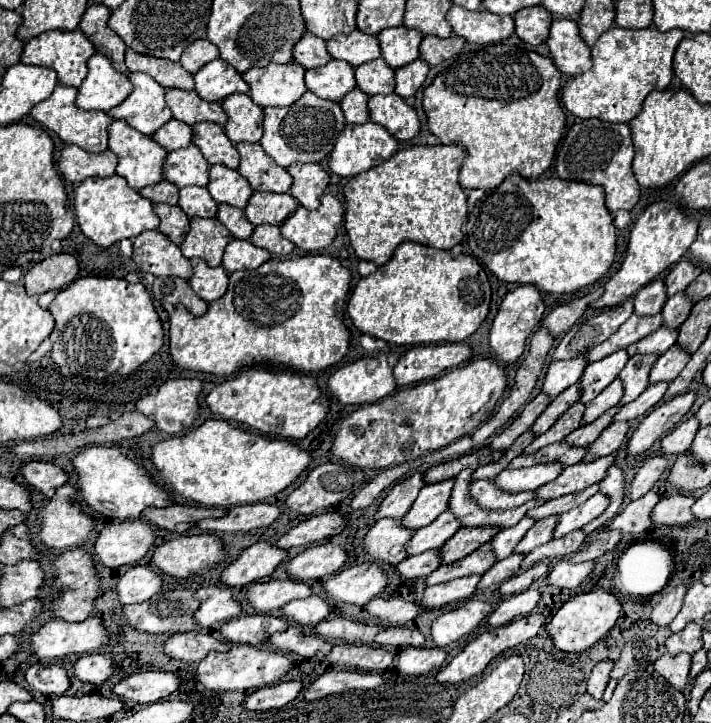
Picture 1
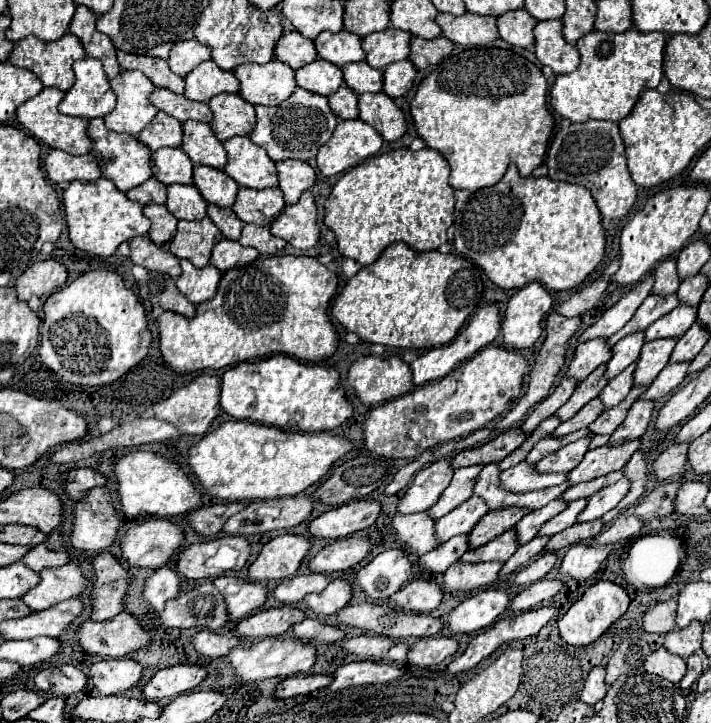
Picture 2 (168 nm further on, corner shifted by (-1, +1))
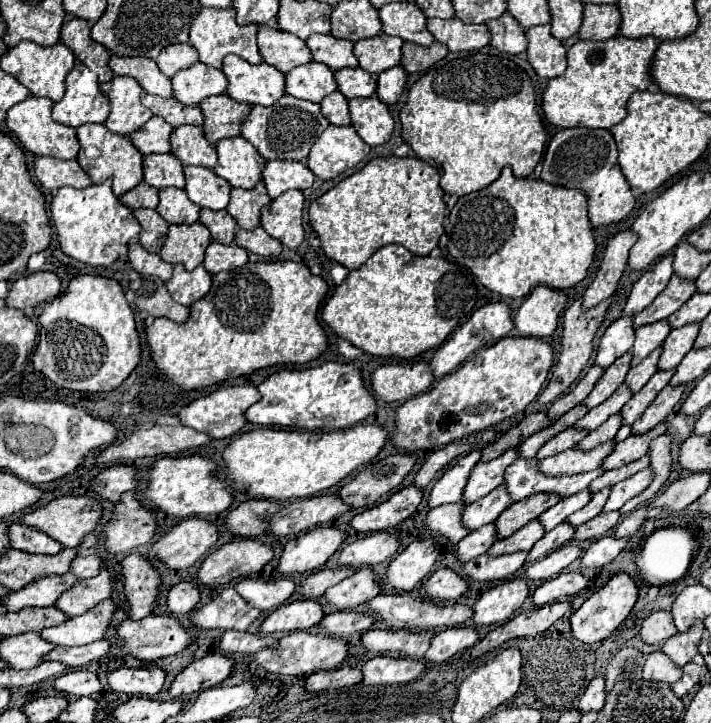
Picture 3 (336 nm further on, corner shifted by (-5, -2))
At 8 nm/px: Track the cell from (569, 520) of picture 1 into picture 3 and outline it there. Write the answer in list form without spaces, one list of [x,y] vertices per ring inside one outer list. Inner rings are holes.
[[[644,468],[640,470],[638,474],[626,478],[624,482],[618,482],[612,486],[612,492],[610,492],[610,498],[604,506],[602,512],[612,512],[612,510],[620,510],[620,506],[624,506],[630,498],[638,496],[648,484],[652,482],[652,468]]]

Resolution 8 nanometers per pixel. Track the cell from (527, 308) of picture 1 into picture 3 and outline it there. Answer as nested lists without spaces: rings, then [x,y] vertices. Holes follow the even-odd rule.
[[[536,286],[514,316],[516,334],[536,338],[552,336],[558,326],[558,316],[566,304],[568,298],[564,292],[548,286]]]

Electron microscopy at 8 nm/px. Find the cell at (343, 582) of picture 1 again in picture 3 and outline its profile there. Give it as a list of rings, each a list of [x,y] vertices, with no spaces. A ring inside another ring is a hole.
[[[434,538],[416,540],[408,544],[404,552],[400,552],[388,566],[388,582],[396,592],[410,592],[420,580],[424,580],[436,558],[440,554],[440,546]]]

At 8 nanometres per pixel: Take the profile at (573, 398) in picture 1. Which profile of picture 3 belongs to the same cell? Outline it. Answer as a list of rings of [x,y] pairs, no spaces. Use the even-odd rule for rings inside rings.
[[[626,352],[626,354],[620,356],[612,366],[606,368],[604,376],[596,382],[594,390],[592,390],[592,392],[588,394],[588,398],[584,400],[584,404],[586,404],[588,408],[594,408],[594,406],[598,406],[598,404],[602,404],[604,400],[610,398],[610,394],[624,382],[624,378],[626,378],[626,374],[628,374],[628,370],[630,370],[630,360],[632,360],[632,354]]]

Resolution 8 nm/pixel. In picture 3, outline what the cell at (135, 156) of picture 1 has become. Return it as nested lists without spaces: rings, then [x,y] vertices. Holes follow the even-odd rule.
[[[84,124],[76,128],[76,136],[80,142],[80,152],[76,162],[90,176],[92,184],[102,184],[104,180],[112,180],[112,190],[116,196],[132,190],[142,182],[142,154],[132,146],[128,136],[110,132],[104,124]]]

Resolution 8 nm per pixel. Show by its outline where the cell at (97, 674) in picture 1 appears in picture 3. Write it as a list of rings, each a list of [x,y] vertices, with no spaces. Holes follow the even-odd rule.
[[[120,668],[108,674],[108,684],[114,692],[132,696],[156,696],[166,680],[162,668]]]

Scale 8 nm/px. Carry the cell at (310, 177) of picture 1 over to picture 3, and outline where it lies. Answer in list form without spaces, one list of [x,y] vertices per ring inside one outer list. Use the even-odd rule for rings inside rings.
[[[272,160],[272,162],[266,162],[262,170],[262,180],[270,198],[276,198],[282,192],[292,190],[292,188],[296,190],[310,188],[314,182],[314,174],[302,162]]]

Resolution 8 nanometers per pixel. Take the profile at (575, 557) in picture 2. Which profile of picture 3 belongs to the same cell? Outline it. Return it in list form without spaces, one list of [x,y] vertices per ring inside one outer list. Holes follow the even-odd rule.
[[[606,534],[592,542],[592,546],[582,556],[582,564],[586,568],[602,568],[602,566],[610,564],[622,552],[626,542],[628,542],[628,538],[616,538],[612,534]]]

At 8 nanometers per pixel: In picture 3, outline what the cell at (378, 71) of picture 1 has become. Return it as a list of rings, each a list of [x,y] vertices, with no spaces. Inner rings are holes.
[[[342,68],[334,72],[338,92],[350,98],[368,98],[376,93],[376,78],[362,68]]]

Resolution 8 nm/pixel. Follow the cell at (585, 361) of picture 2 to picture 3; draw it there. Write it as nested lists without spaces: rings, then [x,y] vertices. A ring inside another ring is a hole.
[[[620,316],[602,336],[600,348],[596,354],[596,364],[608,368],[616,358],[626,354],[634,344],[634,316]]]

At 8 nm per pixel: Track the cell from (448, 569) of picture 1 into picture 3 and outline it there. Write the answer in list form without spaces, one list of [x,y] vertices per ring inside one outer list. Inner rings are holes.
[[[532,520],[528,522],[526,526],[522,526],[520,530],[516,530],[512,536],[504,538],[504,540],[498,540],[490,550],[488,554],[512,554],[512,552],[518,552],[518,550],[532,550],[532,546],[546,534],[544,526],[540,524],[540,520]]]

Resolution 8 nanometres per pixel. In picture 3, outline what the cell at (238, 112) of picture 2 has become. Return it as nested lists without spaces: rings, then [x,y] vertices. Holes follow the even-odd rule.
[[[220,94],[204,98],[204,102],[200,102],[200,110],[204,114],[204,136],[210,144],[216,144],[222,136],[232,138],[240,134],[240,122],[246,118],[250,106]]]

